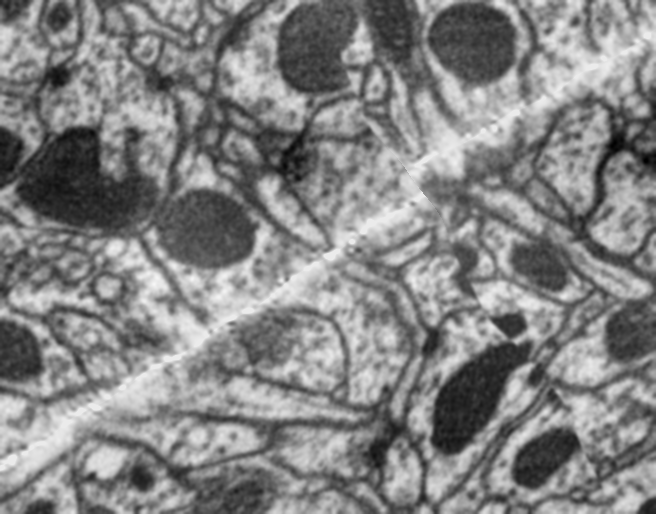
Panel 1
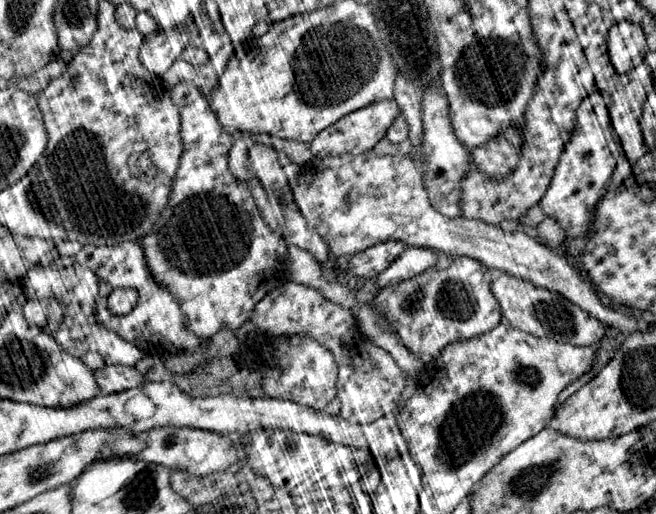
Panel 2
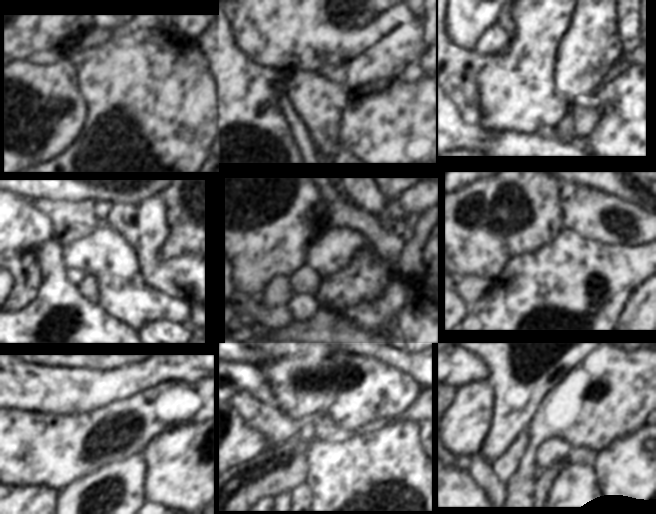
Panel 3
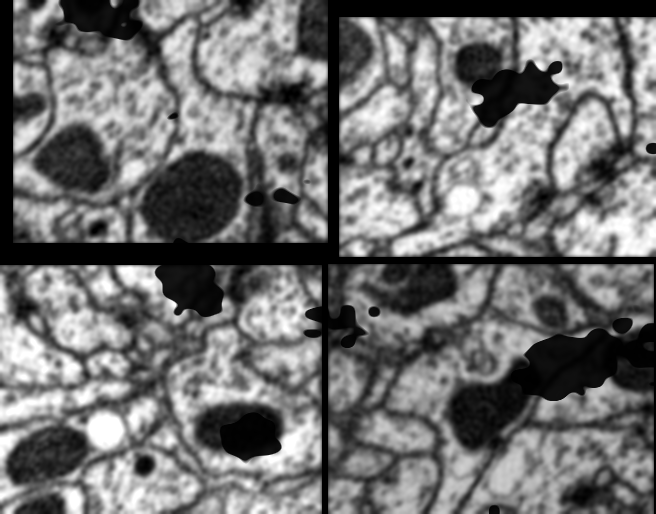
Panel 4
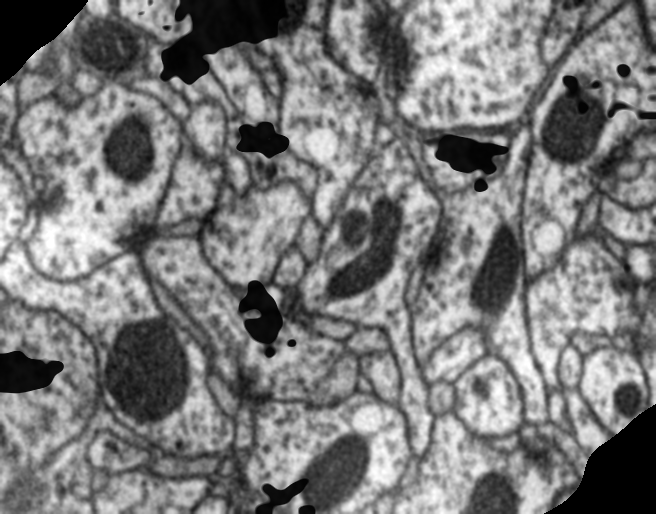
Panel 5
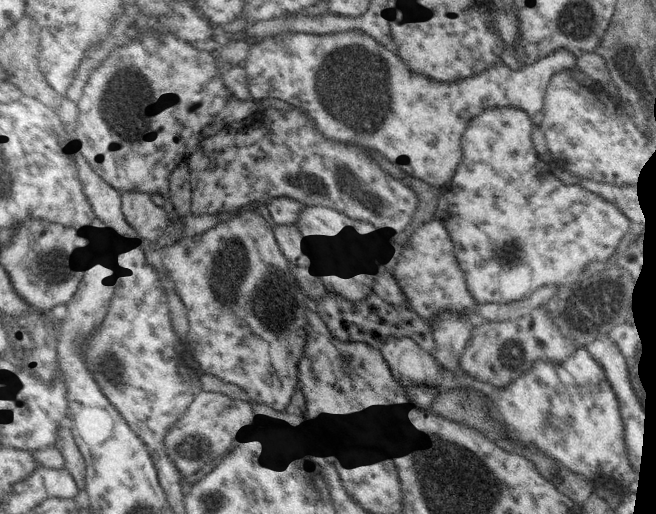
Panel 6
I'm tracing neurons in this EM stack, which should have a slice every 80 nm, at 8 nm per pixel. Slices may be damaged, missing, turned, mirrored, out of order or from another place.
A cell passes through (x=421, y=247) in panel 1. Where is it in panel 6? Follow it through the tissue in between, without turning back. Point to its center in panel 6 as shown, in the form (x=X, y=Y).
(x=472, y=498)

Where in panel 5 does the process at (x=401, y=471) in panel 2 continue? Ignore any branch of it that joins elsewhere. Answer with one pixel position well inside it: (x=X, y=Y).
(x=488, y=398)

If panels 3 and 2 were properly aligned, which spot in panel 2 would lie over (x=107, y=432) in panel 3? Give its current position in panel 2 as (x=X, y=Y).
(x=47, y=467)

